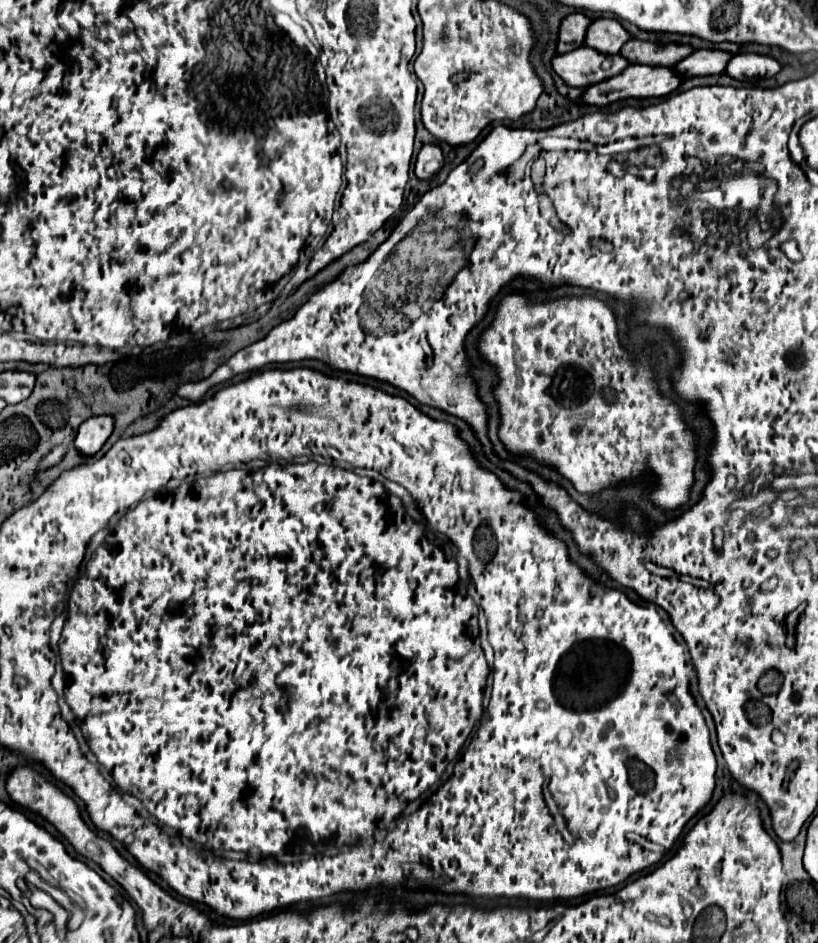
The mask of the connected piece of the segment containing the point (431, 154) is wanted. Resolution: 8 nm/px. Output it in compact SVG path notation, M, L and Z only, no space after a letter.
M424 144L422 150L418 152L414 174L420 180L428 180L428 178L432 178L442 168L442 164L444 164L444 156L442 156L440 146L436 146L436 144Z

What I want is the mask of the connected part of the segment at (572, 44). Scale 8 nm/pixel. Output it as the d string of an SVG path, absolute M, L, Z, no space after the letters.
M576 12L576 14L566 16L560 24L560 30L558 30L556 52L564 54L564 52L570 52L570 50L582 46L588 26L590 26L590 18L586 18L584 14Z

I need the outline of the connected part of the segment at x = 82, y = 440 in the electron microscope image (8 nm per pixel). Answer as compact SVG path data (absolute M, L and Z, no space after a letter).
M94 416L90 420L86 420L76 434L74 446L82 456L94 456L104 442L108 440L108 436L112 434L114 422L110 416Z

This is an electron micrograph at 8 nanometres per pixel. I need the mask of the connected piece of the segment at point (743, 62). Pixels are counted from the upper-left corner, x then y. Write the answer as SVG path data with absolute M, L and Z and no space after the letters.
M736 54L726 64L726 74L734 80L748 82L752 78L772 78L780 72L780 64L770 56L760 54Z

